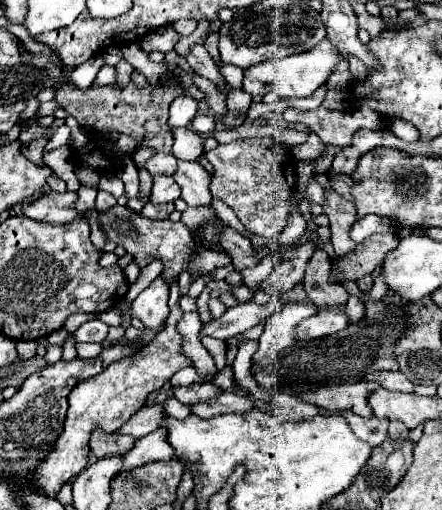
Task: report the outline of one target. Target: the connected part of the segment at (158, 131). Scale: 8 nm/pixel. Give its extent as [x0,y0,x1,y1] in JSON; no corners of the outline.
[54,79,204,177]

